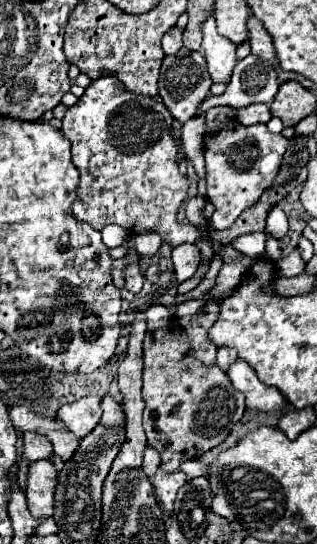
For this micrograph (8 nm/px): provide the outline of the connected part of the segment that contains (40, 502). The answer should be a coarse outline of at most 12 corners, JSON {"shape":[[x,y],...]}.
{"shape":[[51,460],[27,470],[27,504],[35,518],[53,516],[57,472]]}

